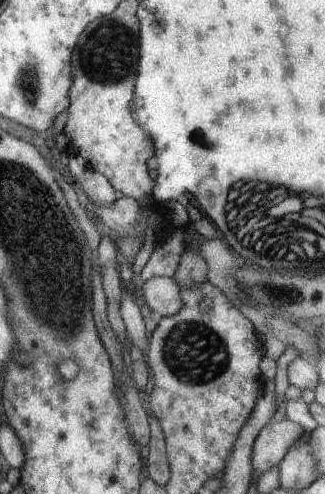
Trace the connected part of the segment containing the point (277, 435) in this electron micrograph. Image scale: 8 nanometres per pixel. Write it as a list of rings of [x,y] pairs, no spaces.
[[[288,418],[280,422],[268,423],[258,434],[253,443],[251,464],[260,476],[265,471],[278,466],[286,455],[287,449],[302,435],[304,428]]]

